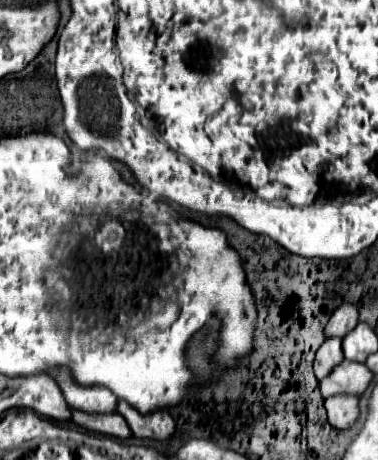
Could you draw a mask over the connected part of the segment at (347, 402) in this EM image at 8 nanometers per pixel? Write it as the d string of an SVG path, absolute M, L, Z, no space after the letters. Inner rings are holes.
M335 394L335 396L329 396L325 400L329 424L333 424L337 430L351 428L353 422L357 420L357 416L359 416L357 402L359 402L359 398L353 396L353 394Z

